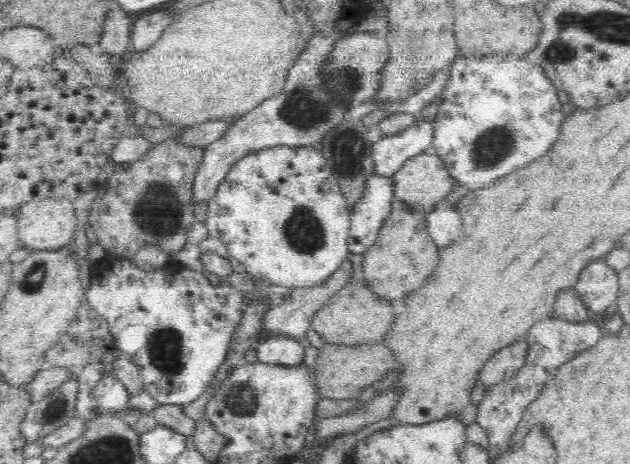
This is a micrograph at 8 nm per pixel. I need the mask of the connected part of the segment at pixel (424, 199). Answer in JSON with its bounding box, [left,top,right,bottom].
[391,151,455,214]

